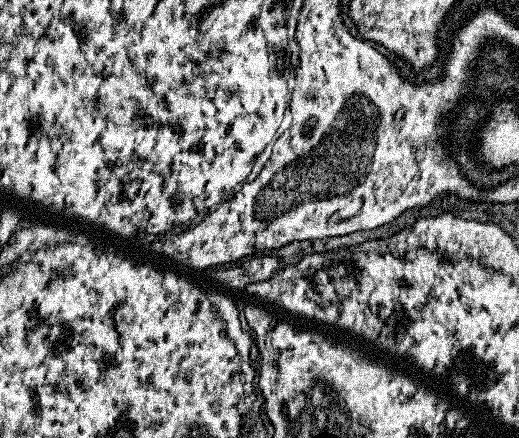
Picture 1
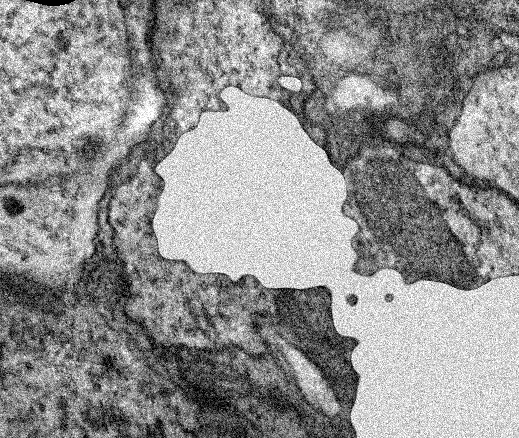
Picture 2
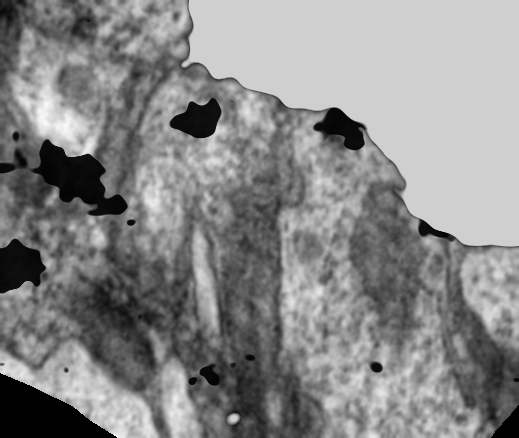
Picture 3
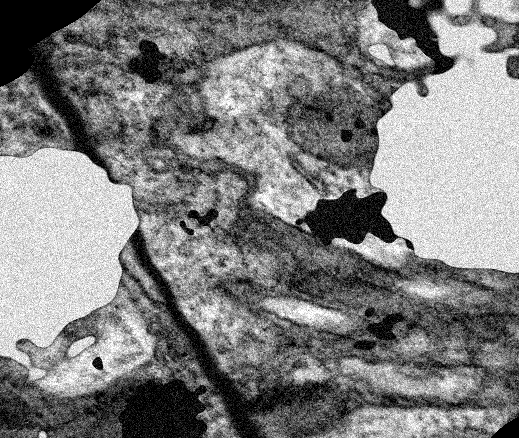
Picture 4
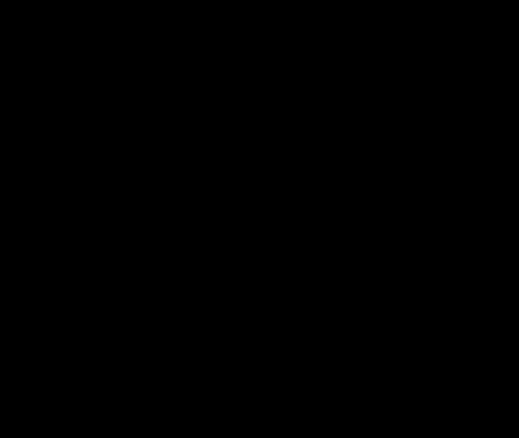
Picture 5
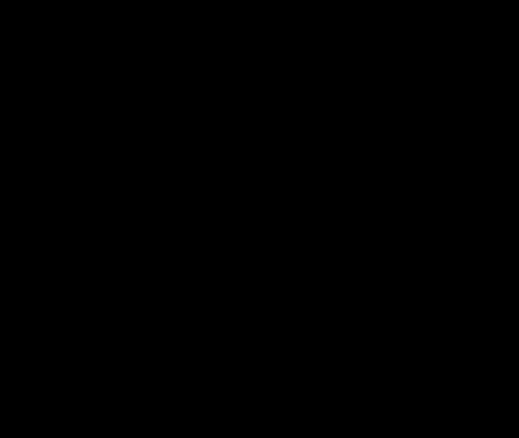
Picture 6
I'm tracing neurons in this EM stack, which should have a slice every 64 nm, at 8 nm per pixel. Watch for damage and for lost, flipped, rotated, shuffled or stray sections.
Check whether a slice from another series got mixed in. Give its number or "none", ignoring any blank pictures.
1

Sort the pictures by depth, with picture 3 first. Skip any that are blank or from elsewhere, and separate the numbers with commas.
3, 4, 2

